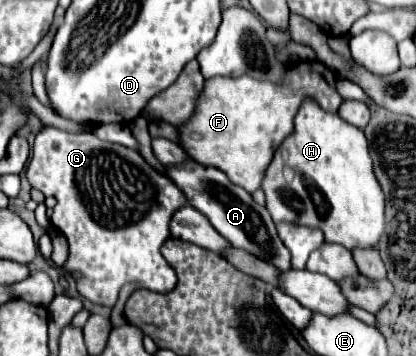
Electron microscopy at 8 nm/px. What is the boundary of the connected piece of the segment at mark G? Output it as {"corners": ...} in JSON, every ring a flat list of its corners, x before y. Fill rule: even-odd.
{"corners":[[45,126,33,146,33,158,27,166,27,180,31,188,41,190,45,196,57,200,51,222,57,226,69,242,69,258,63,264,67,272,79,272,77,292,93,304,113,308,119,290,127,282,137,282,141,288,153,292,171,292,177,284,175,270,163,260,161,246,169,238,171,214,185,204,183,192,155,168,151,168,137,150,121,144,99,140,91,132,71,134,59,128]]}

